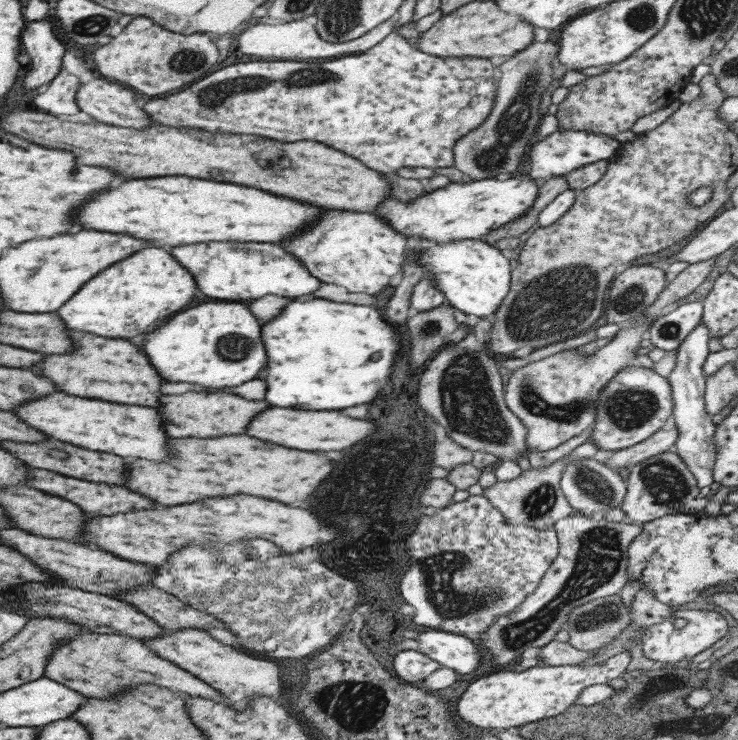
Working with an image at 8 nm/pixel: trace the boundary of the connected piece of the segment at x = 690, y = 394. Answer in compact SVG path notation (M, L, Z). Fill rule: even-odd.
M699 322L687 334L687 337L681 340L681 344L677 348L675 366L671 368L671 372L667 376L667 383L671 388L672 404L674 405L672 411L674 430L678 432L677 440L671 449L681 457L683 466L691 472L691 476L695 478L695 485L703 492L706 492L707 487L713 483L711 471L713 471L713 463L716 459L716 444L714 443L716 426L710 421L709 415L705 413L705 377L701 372L704 360L709 354L708 339L709 332L705 330L705 325Z

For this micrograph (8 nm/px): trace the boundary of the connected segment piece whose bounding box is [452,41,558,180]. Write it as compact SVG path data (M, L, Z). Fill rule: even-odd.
M531 41L496 69L496 95L487 118L462 136L454 145L452 166L471 179L494 178L505 180L518 168L527 144L532 143L540 119L541 94L552 84L551 60L558 48L551 41Z

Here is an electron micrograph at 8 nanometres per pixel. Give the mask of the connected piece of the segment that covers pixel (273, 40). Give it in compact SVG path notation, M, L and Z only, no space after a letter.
M393 19L381 21L381 24L370 28L364 35L358 36L353 40L338 43L321 40L321 37L316 33L315 27L303 20L294 20L282 24L262 24L258 22L256 25L245 29L243 34L239 34L237 48L243 54L251 54L251 56L259 56L259 58L331 60L337 57L365 52L368 48L383 40L383 37L392 31L393 21Z

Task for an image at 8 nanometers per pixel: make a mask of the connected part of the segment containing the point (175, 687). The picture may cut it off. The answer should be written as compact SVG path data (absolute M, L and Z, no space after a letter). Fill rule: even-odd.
M82 631L71 640L64 640L49 656L43 677L64 684L67 688L88 698L110 698L136 684L153 684L180 695L224 702L214 688L194 677L185 669L157 656L140 640L121 634L101 634Z

